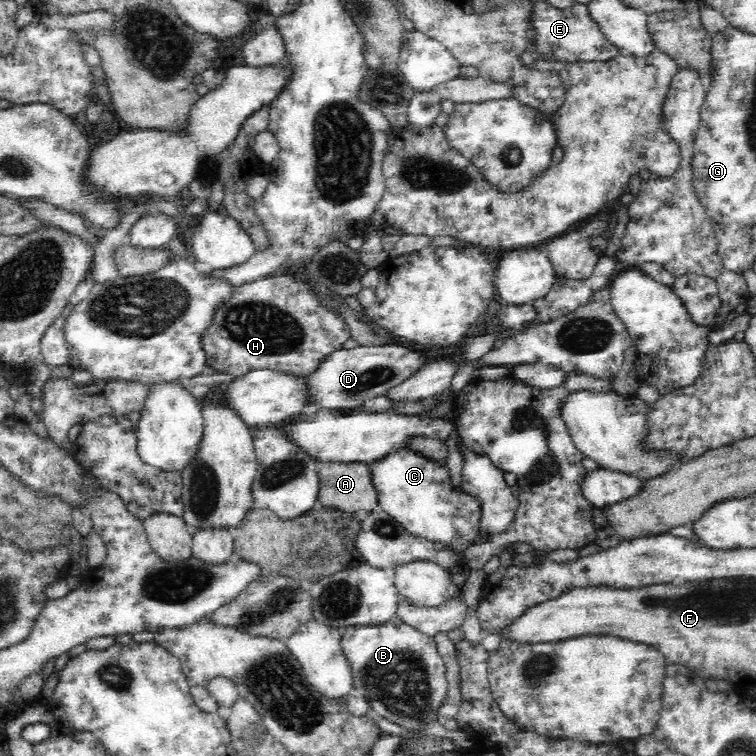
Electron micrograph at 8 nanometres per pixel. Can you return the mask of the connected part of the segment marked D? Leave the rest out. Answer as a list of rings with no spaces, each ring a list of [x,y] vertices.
[[[400,344],[360,345],[333,352],[318,368],[316,376],[309,379],[313,400],[319,408],[329,408],[339,413],[360,411],[366,401],[384,396],[385,392],[413,378],[433,362],[422,351],[410,350]]]

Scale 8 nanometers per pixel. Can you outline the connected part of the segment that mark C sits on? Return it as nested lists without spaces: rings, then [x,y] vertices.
[[[404,448],[394,451],[386,458],[377,460],[373,467],[373,483],[379,494],[379,509],[393,516],[410,534],[438,543],[439,550],[450,552],[454,558],[463,560],[464,551],[479,542],[486,541],[487,536],[481,528],[482,503],[480,497],[466,492],[460,482],[453,482],[447,462],[434,456],[424,456],[424,452]]]

